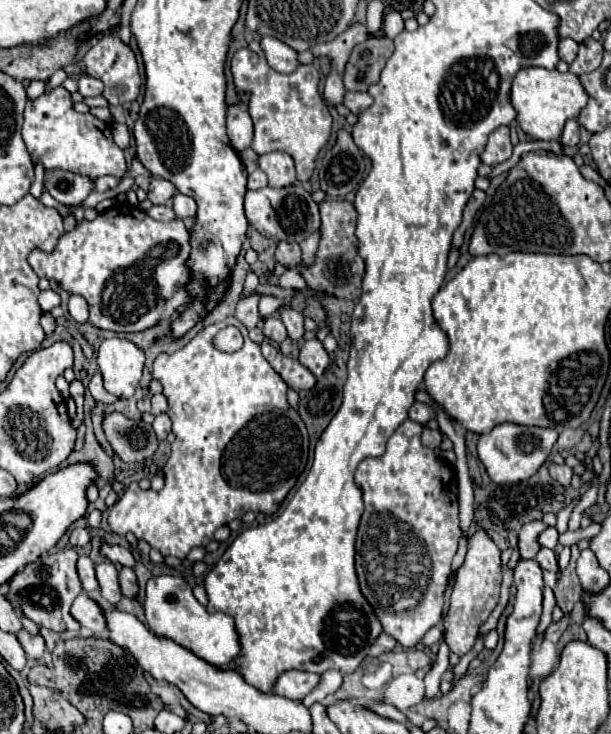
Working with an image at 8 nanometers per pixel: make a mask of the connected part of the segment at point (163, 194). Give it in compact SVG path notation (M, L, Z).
M153 177L147 195L149 195L149 201L151 201L153 205L165 205L165 203L175 195L175 191L177 191L177 189L175 189L175 185L173 185L171 181Z

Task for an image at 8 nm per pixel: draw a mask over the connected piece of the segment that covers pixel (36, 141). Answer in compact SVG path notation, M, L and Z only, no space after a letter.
M61 85L49 89L37 99L27 101L23 139L31 157L39 165L43 165L45 171L63 169L77 175L85 175L91 181L103 175L123 177L127 171L125 155L115 145L109 125L105 121L99 121L91 113L77 113L73 109L71 93Z

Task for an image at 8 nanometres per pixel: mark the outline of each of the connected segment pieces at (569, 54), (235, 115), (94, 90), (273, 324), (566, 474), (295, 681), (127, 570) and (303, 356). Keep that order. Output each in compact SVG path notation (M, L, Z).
M561 39L561 43L559 43L559 57L565 63L571 63L577 57L577 49L579 49L577 41L573 41L573 39Z
M245 105L239 107L229 107L227 111L227 135L231 141L231 147L241 153L247 149L253 141L253 123L247 113Z
M81 75L79 79L79 93L83 97L95 97L95 95L101 95L103 93L103 83L95 77L89 77L89 75Z
M271 317L271 319L265 319L263 335L265 335L265 337L271 341L271 343L275 343L275 345L279 345L279 343L283 343L283 341L287 339L285 325L281 323L281 319L275 319L275 317Z
M551 463L551 465L549 465L549 475L551 475L557 483L561 483L563 487L567 487L567 485L571 483L573 471L571 471L569 465L557 465L557 463Z
M285 671L277 677L273 685L273 693L283 695L293 701L301 701L315 685L319 683L317 673L307 673L307 671Z
M123 567L119 571L119 583L121 583L121 593L127 597L127 599L137 599L137 593L139 593L139 585L137 585L137 577L135 577L135 571L131 567Z
M309 339L301 345L301 351L299 351L299 361L301 365L305 365L315 377L319 377L327 365L329 365L329 355L327 351L323 349L321 341L319 339Z

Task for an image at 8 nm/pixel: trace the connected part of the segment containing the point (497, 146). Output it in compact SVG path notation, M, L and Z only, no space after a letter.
M499 127L489 135L481 161L495 167L495 165L507 161L511 157L511 151L513 151L513 145L509 141L509 127Z

